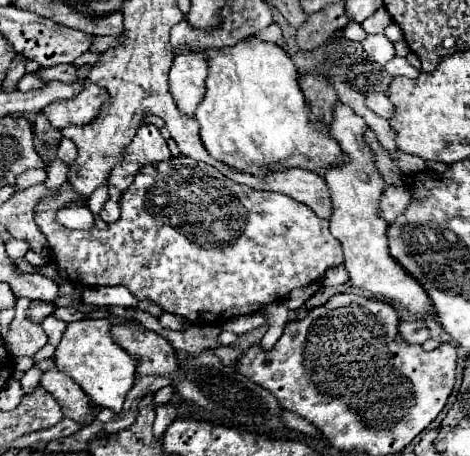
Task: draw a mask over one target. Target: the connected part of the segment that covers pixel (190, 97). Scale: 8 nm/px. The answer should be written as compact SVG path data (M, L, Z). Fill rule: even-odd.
M177 50L169 72L169 90L183 116L195 116L195 110L205 96L205 78L207 60L203 58L203 54Z

